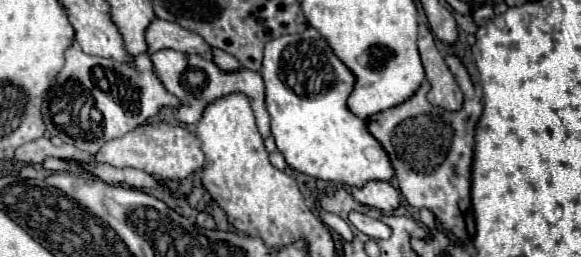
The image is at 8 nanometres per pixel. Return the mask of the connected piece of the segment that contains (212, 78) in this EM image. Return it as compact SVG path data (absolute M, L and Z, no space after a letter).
M160 50L160 52L152 54L150 58L152 58L154 70L156 70L158 78L162 80L162 84L166 86L166 90L180 100L180 106L174 110L174 118L180 126L196 124L202 118L206 106L212 104L214 100L228 96L232 92L242 92L250 98L260 134L264 138L270 136L270 116L264 106L264 84L262 84L260 72L246 70L246 68L236 70L236 72L226 72L226 70L220 70L212 60L206 60L198 54L184 54L184 52L176 52L176 50Z

